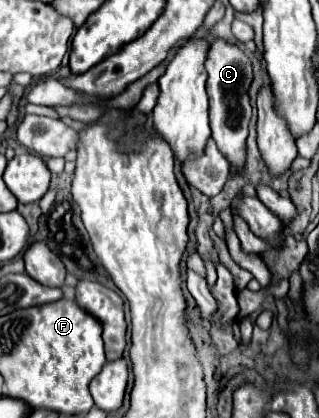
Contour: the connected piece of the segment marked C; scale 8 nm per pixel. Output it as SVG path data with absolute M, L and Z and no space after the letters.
M212 39L212 49L208 49L206 71L208 71L206 91L210 97L212 139L228 159L232 173L236 173L242 169L246 161L246 137L248 137L248 123L252 117L248 97L248 89L252 83L252 61L244 55L244 51L238 45L232 45L224 39Z

